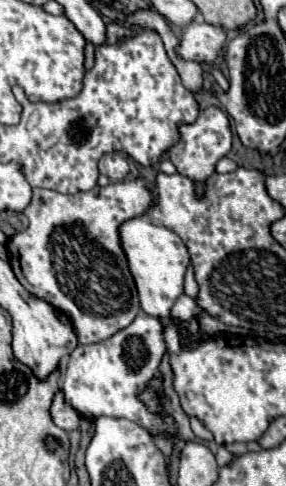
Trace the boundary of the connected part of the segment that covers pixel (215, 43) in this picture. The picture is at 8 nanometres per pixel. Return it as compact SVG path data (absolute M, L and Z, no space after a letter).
M193 21L189 27L183 29L181 33L181 43L179 43L179 55L183 59L193 59L199 63L213 63L217 53L225 45L225 29L219 25L209 25L209 23L197 23Z

